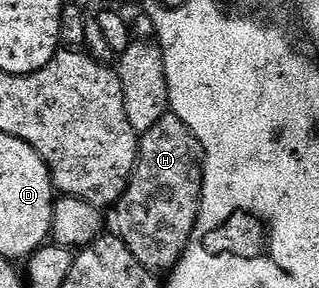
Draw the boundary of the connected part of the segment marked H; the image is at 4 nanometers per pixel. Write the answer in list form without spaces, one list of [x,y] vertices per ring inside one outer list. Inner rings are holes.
[[[172,112],[166,113],[156,127],[141,134],[138,142],[138,162],[130,176],[128,187],[117,203],[114,225],[117,237],[140,259],[140,263],[151,271],[169,271],[184,255],[192,231],[199,224],[198,207],[202,203],[202,144],[192,135],[189,127]]]

